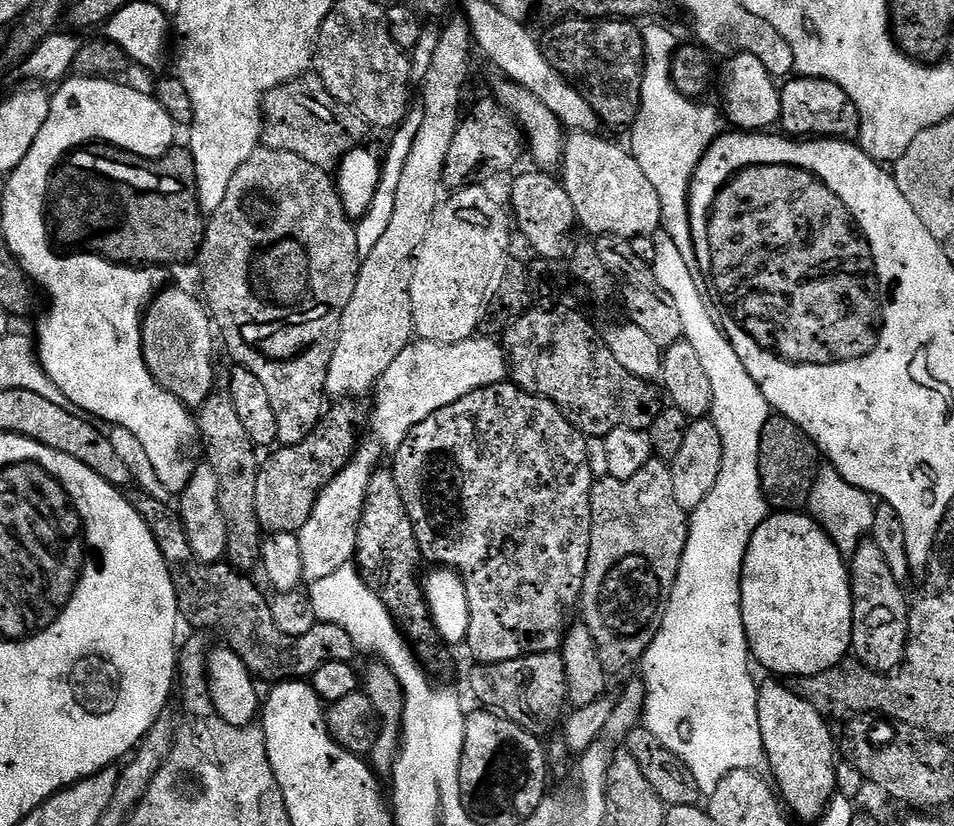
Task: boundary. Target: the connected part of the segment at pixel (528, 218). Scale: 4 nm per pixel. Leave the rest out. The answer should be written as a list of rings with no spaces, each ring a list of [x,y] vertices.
[[[531,170],[525,176],[520,176],[512,184],[512,212],[514,224],[520,227],[522,235],[528,239],[528,244],[540,255],[544,262],[560,260],[569,251],[568,231],[577,227],[578,221],[574,202],[570,202],[570,194],[566,194],[563,183],[554,180],[547,171]]]

